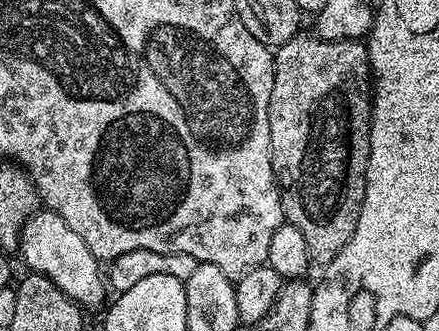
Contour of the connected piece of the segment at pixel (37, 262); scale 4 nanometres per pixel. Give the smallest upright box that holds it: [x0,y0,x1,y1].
[22,209,109,311]

